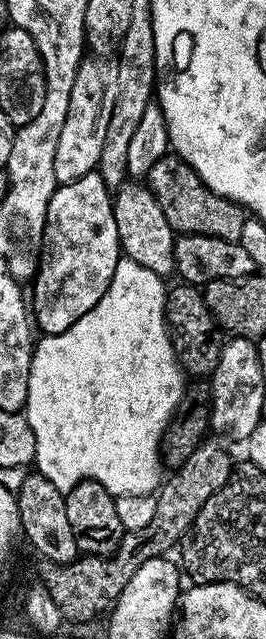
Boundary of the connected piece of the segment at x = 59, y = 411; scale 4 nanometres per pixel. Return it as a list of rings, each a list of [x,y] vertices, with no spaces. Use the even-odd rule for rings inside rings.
[[[123,256],[116,263],[116,271],[112,275],[112,283],[108,283],[108,291],[104,291],[100,303],[96,303],[96,307],[92,307],[92,311],[88,311],[88,315],[80,315],[80,319],[76,319],[76,323],[72,323],[72,327],[68,327],[68,331],[42,335],[39,336],[40,339],[37,338],[28,375],[28,395],[26,396],[24,415],[32,427],[32,435],[36,435],[36,455],[33,464],[36,466],[37,472],[42,473],[44,479],[48,479],[64,495],[81,481],[100,483],[100,487],[104,487],[114,497],[153,494],[163,480],[164,466],[160,456],[162,432],[166,430],[170,416],[174,414],[174,408],[182,398],[184,374],[181,365],[178,364],[178,355],[175,353],[174,344],[171,341],[171,330],[167,326],[168,289],[167,286],[162,285],[165,285],[163,278],[148,271],[148,267],[140,267],[140,263],[136,263],[131,257]]]

